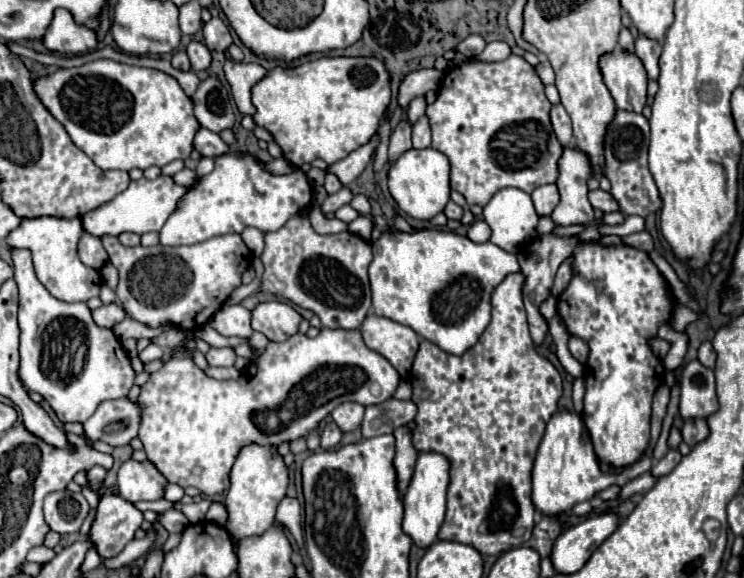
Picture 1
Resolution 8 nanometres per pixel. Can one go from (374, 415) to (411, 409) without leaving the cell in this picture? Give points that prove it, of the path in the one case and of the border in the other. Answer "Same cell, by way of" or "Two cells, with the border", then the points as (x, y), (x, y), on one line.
Same cell, by way of (402, 414)

